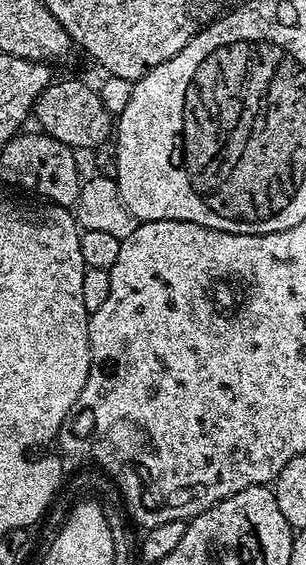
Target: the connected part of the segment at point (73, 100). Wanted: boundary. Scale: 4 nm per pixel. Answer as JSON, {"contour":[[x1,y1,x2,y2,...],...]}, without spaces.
{"contour":[[54,79,39,94,35,105,35,120,39,123,40,131,46,132,51,138,55,138,59,142,63,142,67,147,74,150,82,150,81,148,97,148,100,144,110,143,111,137,115,132,115,116,107,110,107,106,103,106,101,101,101,93,96,87,93,88,89,84,84,84,81,80,60,80]]}

